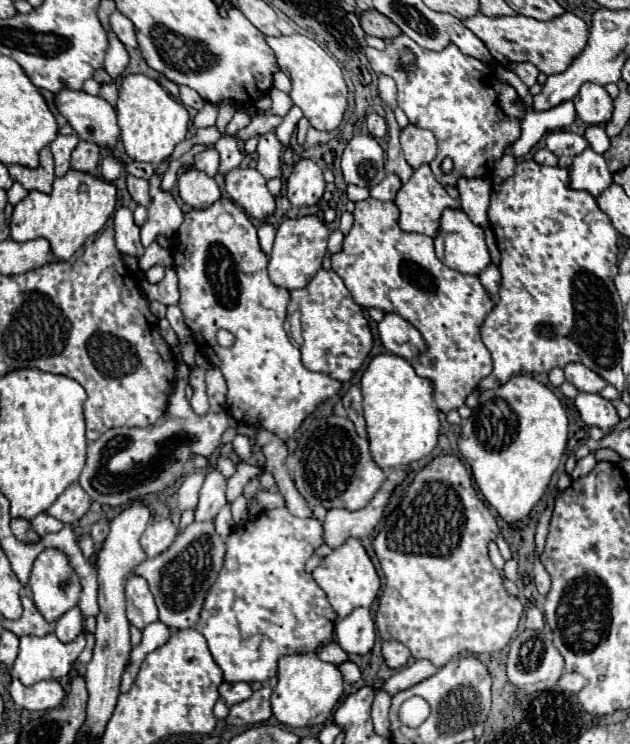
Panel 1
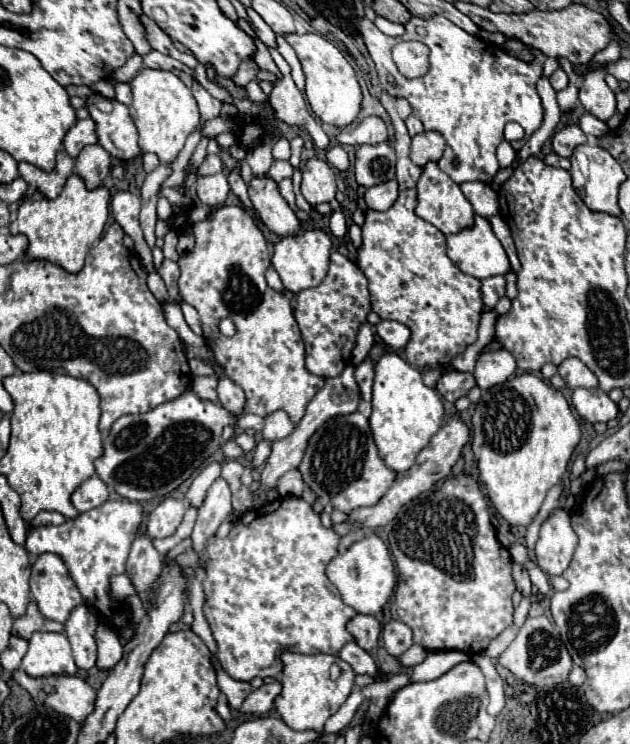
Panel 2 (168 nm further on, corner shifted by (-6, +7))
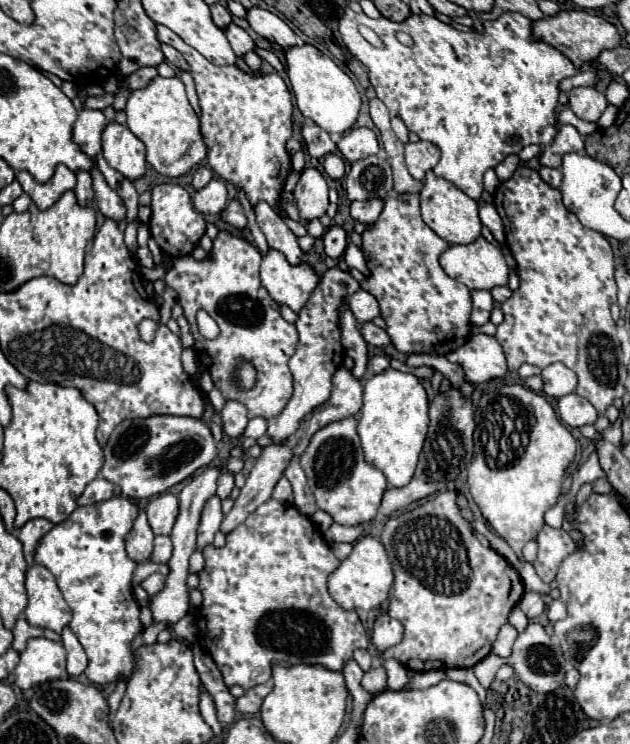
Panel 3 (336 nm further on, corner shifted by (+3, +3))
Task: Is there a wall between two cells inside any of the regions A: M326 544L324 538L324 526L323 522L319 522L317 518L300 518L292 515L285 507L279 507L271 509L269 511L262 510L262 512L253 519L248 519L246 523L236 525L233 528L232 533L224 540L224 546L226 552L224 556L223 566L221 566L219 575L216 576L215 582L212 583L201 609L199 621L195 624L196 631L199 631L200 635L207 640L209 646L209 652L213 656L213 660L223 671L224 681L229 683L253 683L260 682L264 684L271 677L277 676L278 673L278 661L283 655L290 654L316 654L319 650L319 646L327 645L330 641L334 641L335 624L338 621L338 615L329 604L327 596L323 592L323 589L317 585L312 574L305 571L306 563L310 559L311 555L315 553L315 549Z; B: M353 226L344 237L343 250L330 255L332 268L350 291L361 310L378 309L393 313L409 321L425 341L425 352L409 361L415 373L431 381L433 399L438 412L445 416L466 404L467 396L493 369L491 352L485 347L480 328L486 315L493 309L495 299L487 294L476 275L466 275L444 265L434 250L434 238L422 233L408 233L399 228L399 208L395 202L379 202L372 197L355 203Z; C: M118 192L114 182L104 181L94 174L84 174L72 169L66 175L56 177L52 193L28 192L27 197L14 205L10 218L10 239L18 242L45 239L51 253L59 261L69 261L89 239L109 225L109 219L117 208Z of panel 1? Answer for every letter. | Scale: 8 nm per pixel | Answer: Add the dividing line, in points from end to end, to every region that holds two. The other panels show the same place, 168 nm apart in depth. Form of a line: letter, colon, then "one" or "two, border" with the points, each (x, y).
A: one
B: one
C: one

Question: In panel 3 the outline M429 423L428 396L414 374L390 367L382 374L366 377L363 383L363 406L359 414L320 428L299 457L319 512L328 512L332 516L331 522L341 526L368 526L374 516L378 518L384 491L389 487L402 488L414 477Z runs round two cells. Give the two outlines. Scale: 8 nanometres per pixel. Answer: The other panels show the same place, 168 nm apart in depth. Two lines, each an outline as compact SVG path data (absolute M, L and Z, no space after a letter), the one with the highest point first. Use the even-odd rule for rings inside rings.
M390 367L382 374L366 377L363 383L363 406L358 414L357 431L364 451L365 462L384 474L389 487L402 488L414 477L419 456L429 427L429 402L419 378Z
M355 415L320 428L299 457L319 512L328 512L331 522L341 526L368 526L374 516L378 518L384 491L389 488L382 471L365 462L357 422Z

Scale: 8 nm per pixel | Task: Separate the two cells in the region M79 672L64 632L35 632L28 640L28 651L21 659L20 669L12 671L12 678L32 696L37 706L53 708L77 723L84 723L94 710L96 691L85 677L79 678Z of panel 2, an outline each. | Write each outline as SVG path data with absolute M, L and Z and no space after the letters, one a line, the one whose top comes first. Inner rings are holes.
M35 632L31 635L20 670L32 678L76 675L80 672L64 632Z
M17 669L12 671L12 678L24 688L37 706L53 708L54 711L67 715L77 723L84 723L87 715L94 710L96 691L81 675L58 675L32 678Z

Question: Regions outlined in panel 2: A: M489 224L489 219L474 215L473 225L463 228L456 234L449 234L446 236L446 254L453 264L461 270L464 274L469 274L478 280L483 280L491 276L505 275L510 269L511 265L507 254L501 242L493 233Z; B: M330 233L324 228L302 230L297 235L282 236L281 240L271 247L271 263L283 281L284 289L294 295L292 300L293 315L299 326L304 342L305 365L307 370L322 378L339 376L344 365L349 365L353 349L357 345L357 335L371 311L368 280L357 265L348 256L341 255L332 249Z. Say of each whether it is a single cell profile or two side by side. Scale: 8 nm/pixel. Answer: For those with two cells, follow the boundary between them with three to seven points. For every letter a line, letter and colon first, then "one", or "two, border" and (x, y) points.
A: one
B: two, border (332, 249), (329, 253), (327, 270), (324, 277), (314, 287), (301, 289), (294, 295)

